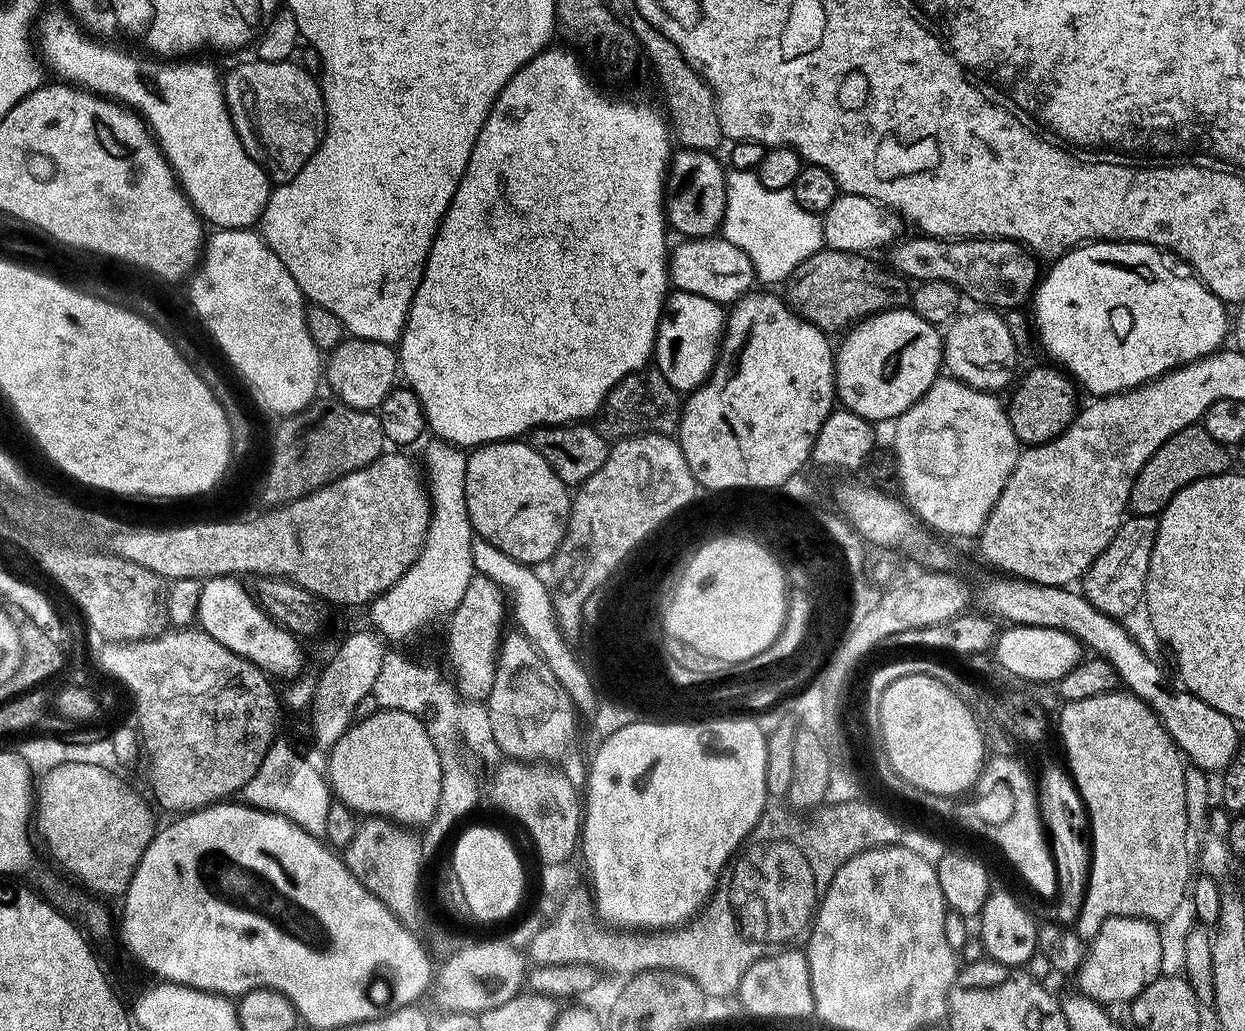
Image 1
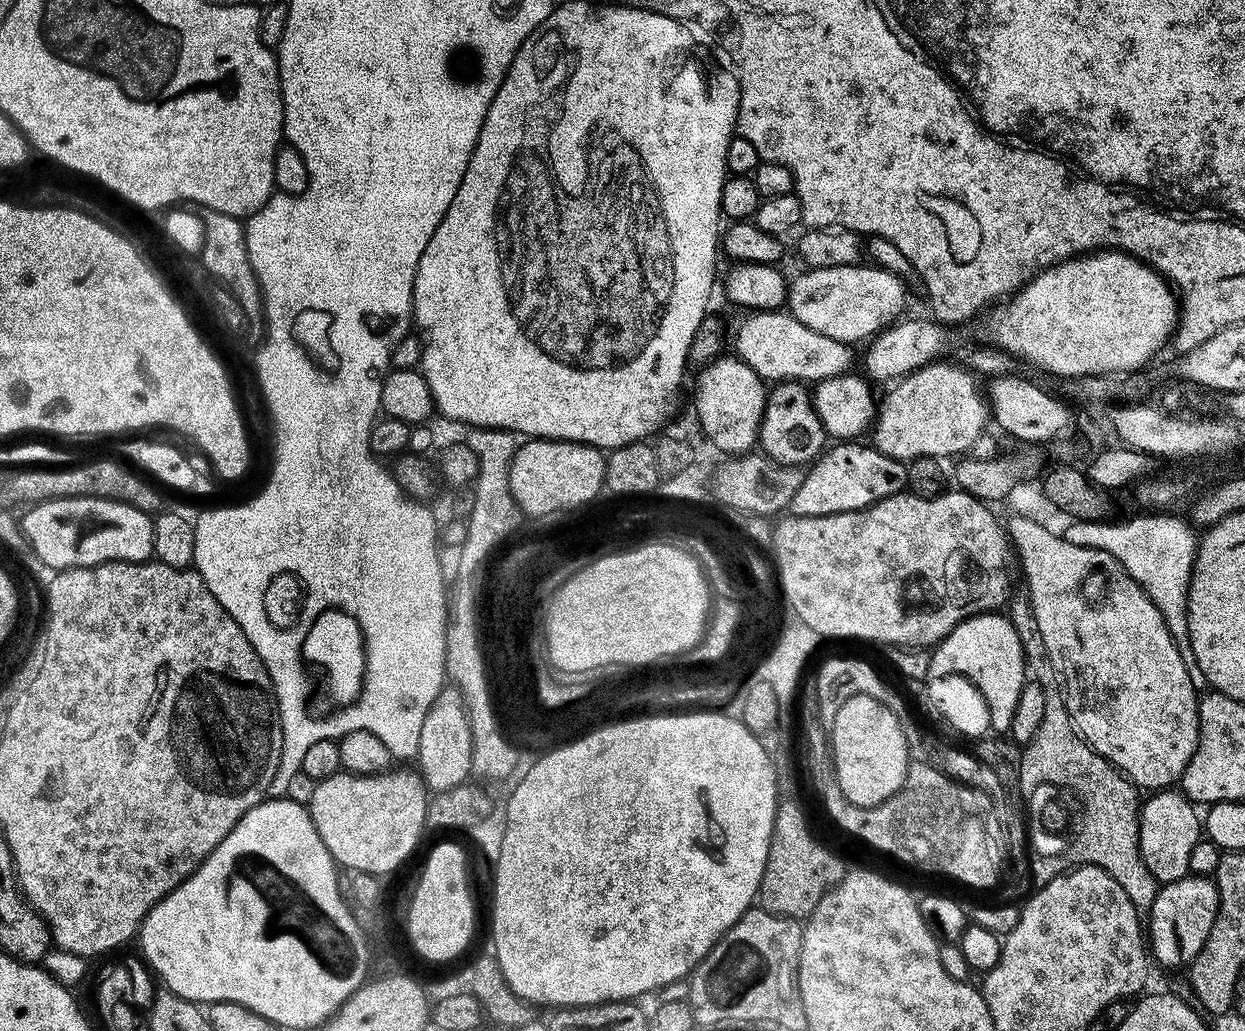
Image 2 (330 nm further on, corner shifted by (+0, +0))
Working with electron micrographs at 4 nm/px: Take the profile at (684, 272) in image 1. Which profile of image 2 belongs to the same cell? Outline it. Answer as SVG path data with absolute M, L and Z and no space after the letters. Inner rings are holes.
M866 264L804 270L796 281L789 283L787 311L802 326L810 326L810 330L818 330L818 334L834 338L834 342L856 346L859 340L871 341L877 332L905 315L908 288L894 273L884 268L867 268Z

